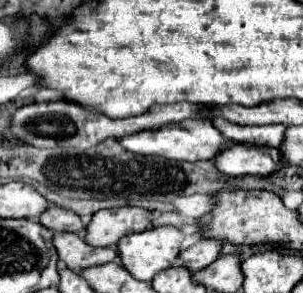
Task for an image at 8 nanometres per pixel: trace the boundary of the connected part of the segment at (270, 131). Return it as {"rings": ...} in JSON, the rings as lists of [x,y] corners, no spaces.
{"rings":[[[214,118],[212,124],[230,142],[278,148],[280,142],[284,140],[284,126],[278,126],[278,124],[276,126],[238,126],[238,124],[230,124],[228,120],[222,120],[222,118]]]}

